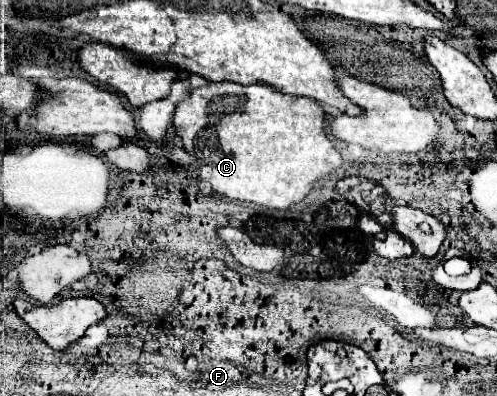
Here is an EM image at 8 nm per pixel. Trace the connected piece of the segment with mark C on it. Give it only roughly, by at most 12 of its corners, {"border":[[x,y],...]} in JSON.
{"border":[[207,83],[173,127],[215,195],[285,209],[341,165],[325,113]]}

